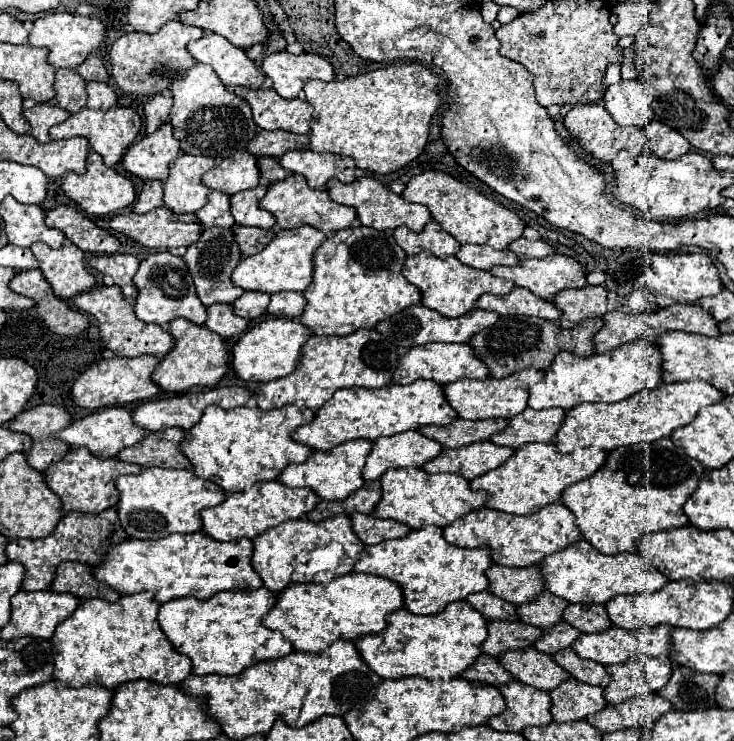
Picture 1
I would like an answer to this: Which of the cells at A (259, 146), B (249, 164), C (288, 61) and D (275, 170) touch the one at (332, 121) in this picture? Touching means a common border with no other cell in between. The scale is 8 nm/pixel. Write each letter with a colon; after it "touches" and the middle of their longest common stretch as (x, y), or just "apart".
A: touches (309, 141)
B: apart
C: touches (317, 79)
D: apart

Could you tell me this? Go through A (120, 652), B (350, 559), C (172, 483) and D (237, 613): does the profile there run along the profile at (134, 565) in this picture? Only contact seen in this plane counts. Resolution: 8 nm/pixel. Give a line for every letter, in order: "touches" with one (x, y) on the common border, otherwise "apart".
A: touches (144, 591)
B: touches (253, 566)
C: touches (165, 536)
D: touches (212, 595)

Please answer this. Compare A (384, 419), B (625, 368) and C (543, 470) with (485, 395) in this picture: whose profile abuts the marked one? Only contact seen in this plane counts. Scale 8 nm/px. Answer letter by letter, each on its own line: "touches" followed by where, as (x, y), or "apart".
A: touches (449, 401)
B: touches (532, 384)
C: apart

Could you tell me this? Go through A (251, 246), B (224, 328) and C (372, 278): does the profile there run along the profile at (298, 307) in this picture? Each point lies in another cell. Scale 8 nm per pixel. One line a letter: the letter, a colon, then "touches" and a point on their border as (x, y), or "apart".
A: apart
B: apart
C: touches (305, 304)

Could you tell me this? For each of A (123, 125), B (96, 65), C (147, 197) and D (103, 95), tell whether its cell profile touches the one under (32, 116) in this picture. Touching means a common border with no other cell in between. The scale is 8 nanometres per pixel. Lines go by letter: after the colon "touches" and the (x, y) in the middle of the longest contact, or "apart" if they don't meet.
A: touches (55, 124)
B: apart
C: apart
D: apart

